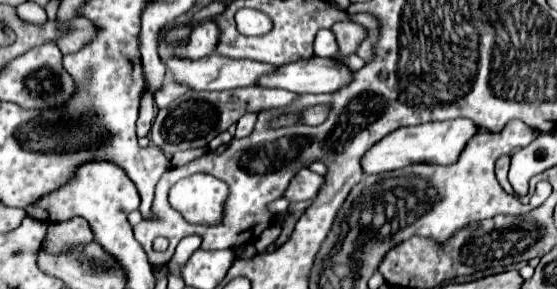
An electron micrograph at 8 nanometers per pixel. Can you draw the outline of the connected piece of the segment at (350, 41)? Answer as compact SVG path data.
M351 20L333 24L331 30L333 30L335 40L337 40L337 46L339 46L339 58L333 58L333 60L345 64L343 60L357 52L357 46L363 40L363 30L361 30L361 26L357 22L351 22Z

